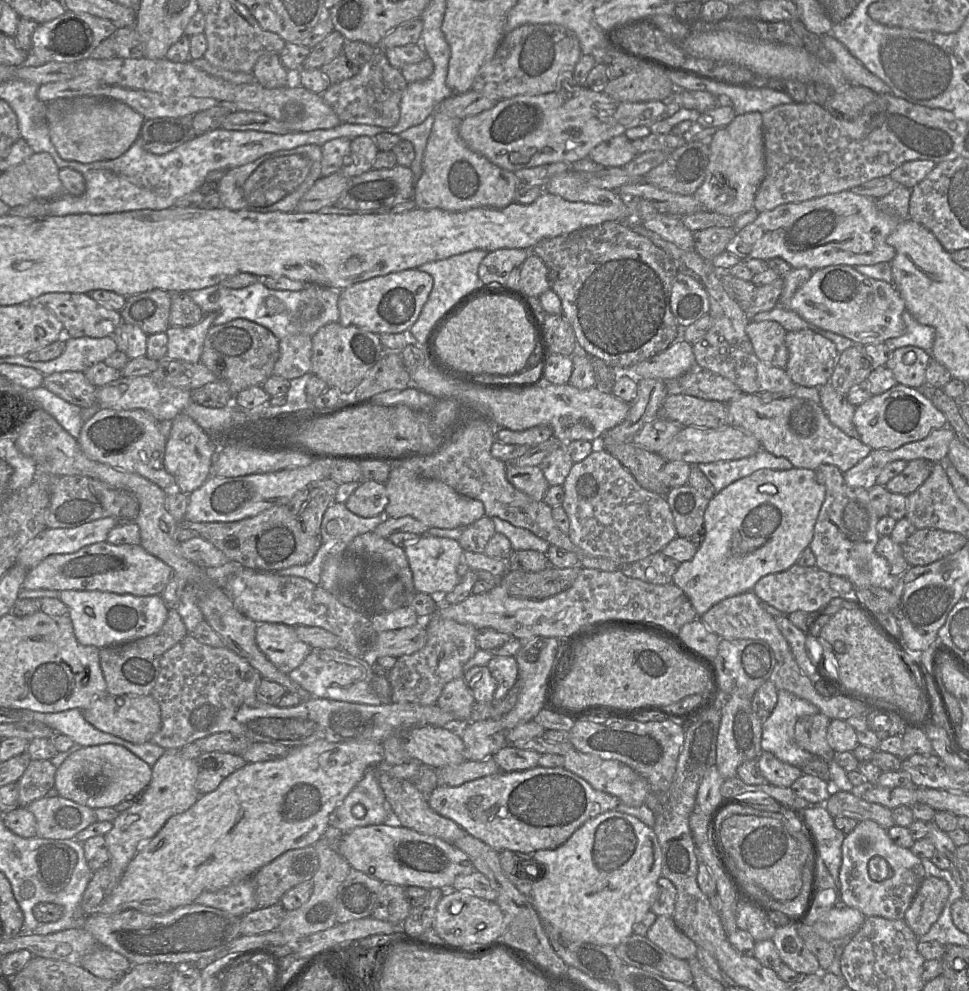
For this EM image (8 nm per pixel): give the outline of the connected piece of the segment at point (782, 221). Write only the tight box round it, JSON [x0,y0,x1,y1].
[726,190,899,270]

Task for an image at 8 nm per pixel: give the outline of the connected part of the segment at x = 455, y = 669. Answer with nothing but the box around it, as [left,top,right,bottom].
[389,609,478,704]

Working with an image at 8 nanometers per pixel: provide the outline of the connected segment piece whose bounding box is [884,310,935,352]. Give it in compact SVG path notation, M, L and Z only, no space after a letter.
M909 311L902 314L906 332L900 337L886 340L884 343L892 350L905 346L916 346L930 352L935 339L935 329L917 322Z

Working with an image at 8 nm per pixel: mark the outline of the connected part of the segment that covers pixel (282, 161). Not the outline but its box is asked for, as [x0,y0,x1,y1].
[218,144,322,213]

